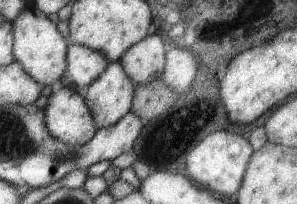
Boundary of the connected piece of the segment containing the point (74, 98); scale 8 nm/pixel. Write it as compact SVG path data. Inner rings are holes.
M62 86L50 95L44 110L47 130L61 142L82 145L98 131L90 108L77 91Z

